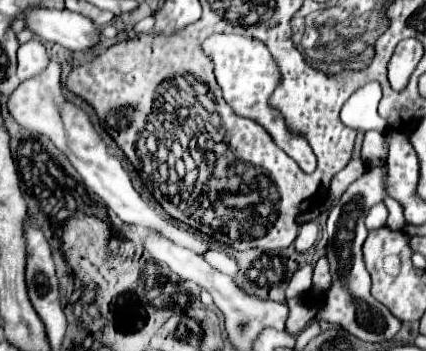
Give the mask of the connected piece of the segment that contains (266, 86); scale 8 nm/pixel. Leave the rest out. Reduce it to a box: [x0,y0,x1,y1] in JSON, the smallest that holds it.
[204,34,317,173]

